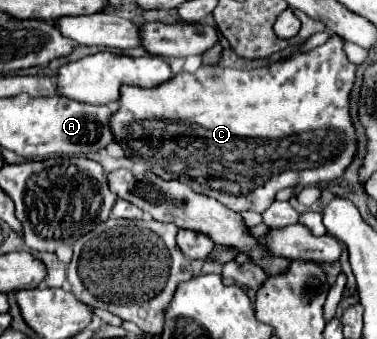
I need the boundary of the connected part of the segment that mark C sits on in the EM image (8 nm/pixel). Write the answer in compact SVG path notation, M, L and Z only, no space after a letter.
M332 36L324 46L318 46L310 52L304 54L294 54L292 58L284 62L274 62L270 66L254 68L254 70L236 70L236 68L220 68L220 70L206 70L206 66L200 66L194 74L180 72L172 76L168 82L162 82L154 88L140 88L140 86L120 86L120 98L118 98L118 110L110 116L110 132L114 140L124 148L126 158L132 162L140 162L146 170L152 174L164 178L164 180L178 180L186 186L190 186L194 192L216 198L222 202L226 208L234 212L244 212L244 210L254 210L254 212L264 212L270 208L274 202L274 196L278 190L288 188L288 186L310 186L314 182L330 182L336 180L346 166L352 162L356 154L356 142L354 142L354 126L352 118L348 114L348 96L354 84L354 74L356 74L356 64L352 64L342 48L342 38Z

